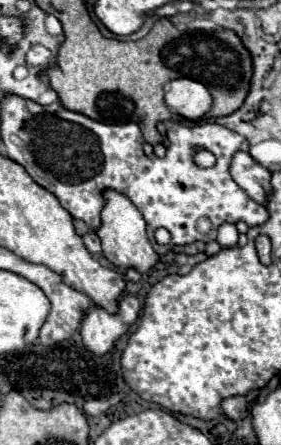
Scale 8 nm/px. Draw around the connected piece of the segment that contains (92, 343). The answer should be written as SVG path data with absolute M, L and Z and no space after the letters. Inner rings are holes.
M125 295L117 303L117 313L109 313L103 307L89 309L81 323L83 345L95 353L105 355L113 349L115 341L129 331L137 321L141 305L135 295Z

